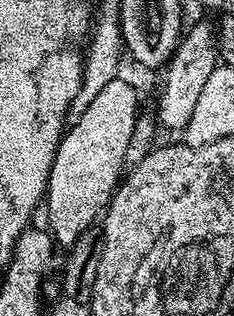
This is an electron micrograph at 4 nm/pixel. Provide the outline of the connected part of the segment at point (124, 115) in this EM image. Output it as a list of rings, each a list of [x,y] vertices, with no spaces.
[[[118,75],[99,91],[87,111],[64,130],[51,163],[49,185],[43,198],[43,206],[50,213],[48,231],[58,246],[73,245],[83,231],[94,228],[96,221],[93,220],[96,217],[98,220],[108,209],[110,199],[123,180],[127,147],[138,114],[136,87]]]

